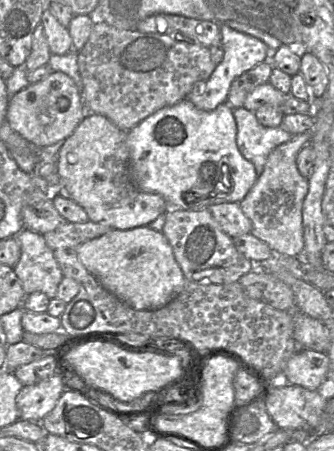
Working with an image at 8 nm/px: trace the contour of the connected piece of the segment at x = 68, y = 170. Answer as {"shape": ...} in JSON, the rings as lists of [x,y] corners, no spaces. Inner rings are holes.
{"shape":[[[88,113],[74,132],[64,140],[57,161],[59,194],[79,204],[87,213],[90,221],[120,230],[147,226],[159,215],[167,212],[167,203],[161,195],[143,192],[131,181],[129,176],[130,154],[126,145],[126,135],[127,131],[118,128],[105,116]]]}

